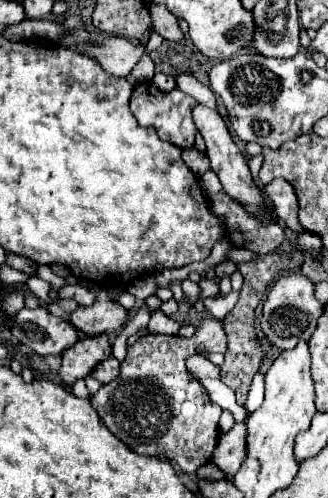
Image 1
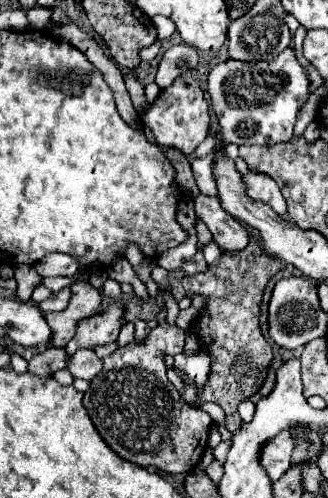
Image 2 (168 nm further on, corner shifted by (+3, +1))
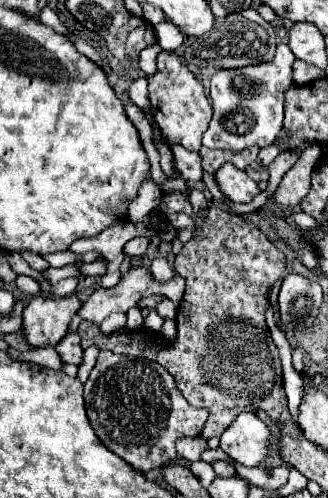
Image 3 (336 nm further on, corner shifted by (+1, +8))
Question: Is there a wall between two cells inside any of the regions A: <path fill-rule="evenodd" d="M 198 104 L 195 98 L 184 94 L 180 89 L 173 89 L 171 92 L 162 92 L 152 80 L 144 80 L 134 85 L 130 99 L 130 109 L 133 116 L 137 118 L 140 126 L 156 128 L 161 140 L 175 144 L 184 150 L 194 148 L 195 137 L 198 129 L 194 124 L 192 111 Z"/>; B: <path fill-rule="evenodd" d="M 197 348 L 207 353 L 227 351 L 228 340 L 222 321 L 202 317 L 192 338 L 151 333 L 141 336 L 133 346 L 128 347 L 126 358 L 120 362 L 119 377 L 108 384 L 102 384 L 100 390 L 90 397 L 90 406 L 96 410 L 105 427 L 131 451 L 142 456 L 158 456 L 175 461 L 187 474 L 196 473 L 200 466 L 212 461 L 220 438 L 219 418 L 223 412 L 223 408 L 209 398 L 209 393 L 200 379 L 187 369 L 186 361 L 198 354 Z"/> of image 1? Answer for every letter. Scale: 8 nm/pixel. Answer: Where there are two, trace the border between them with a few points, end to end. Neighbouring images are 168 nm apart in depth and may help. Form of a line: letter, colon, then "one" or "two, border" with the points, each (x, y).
A: one
B: one

